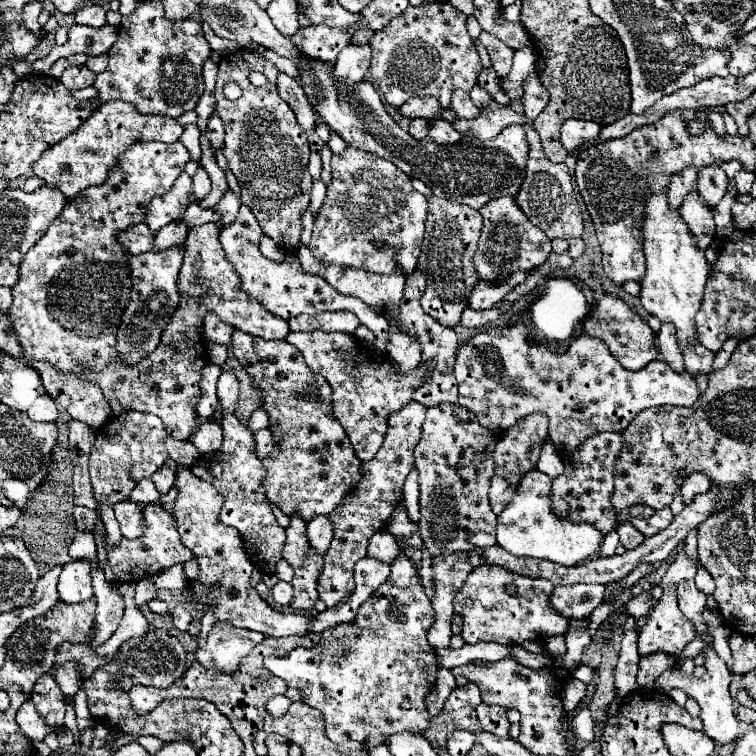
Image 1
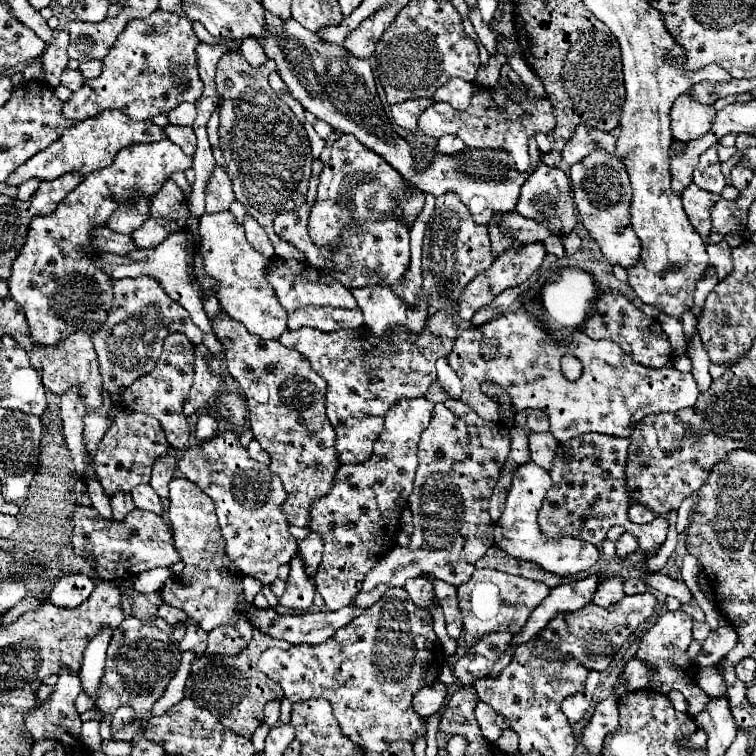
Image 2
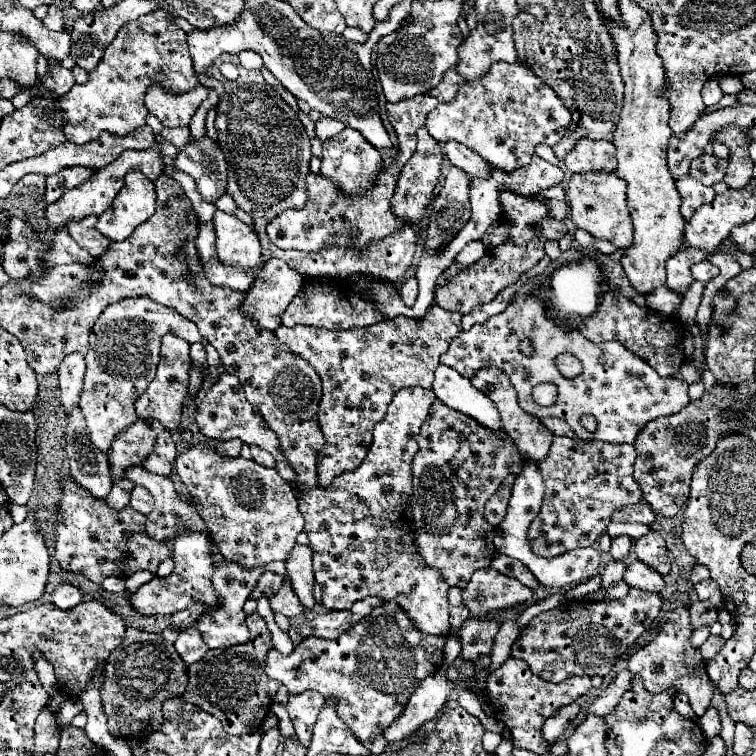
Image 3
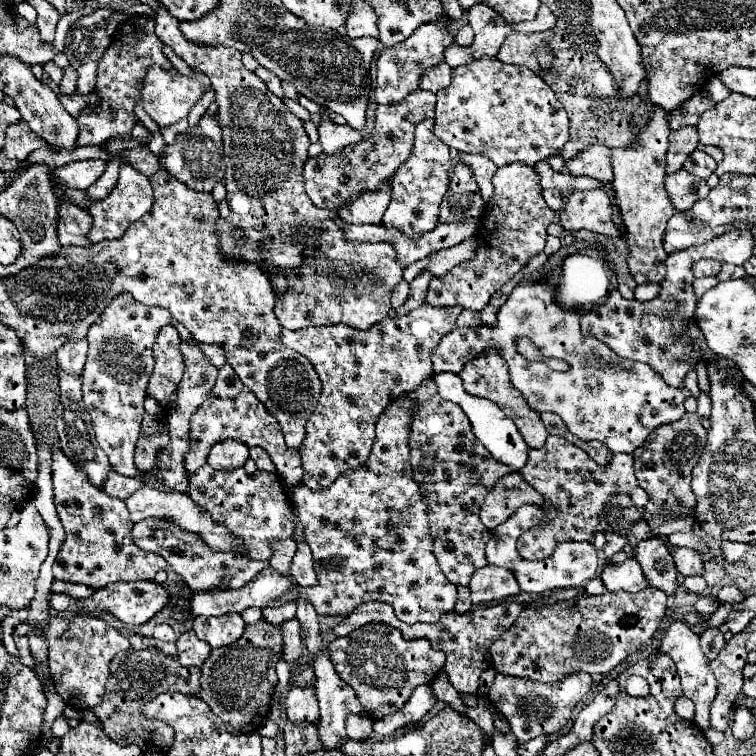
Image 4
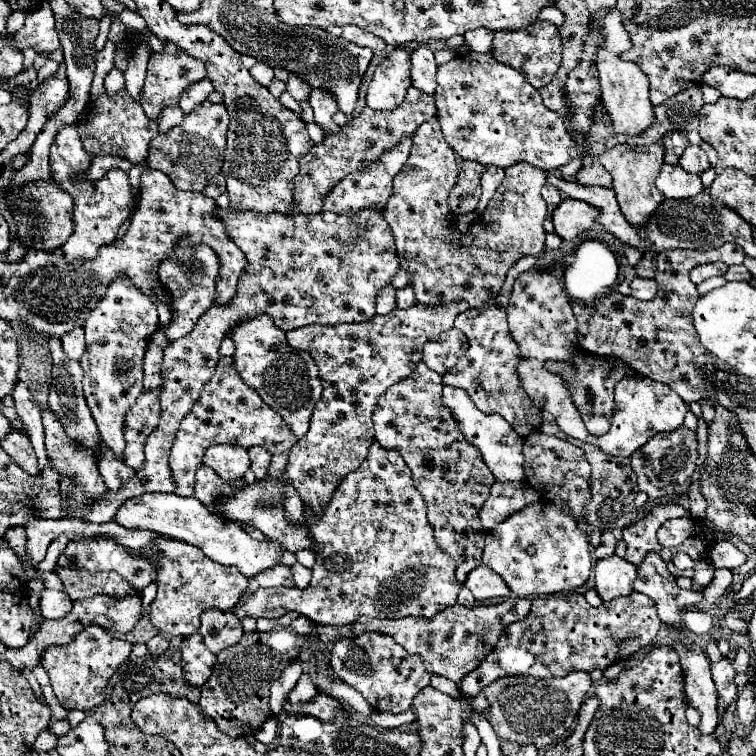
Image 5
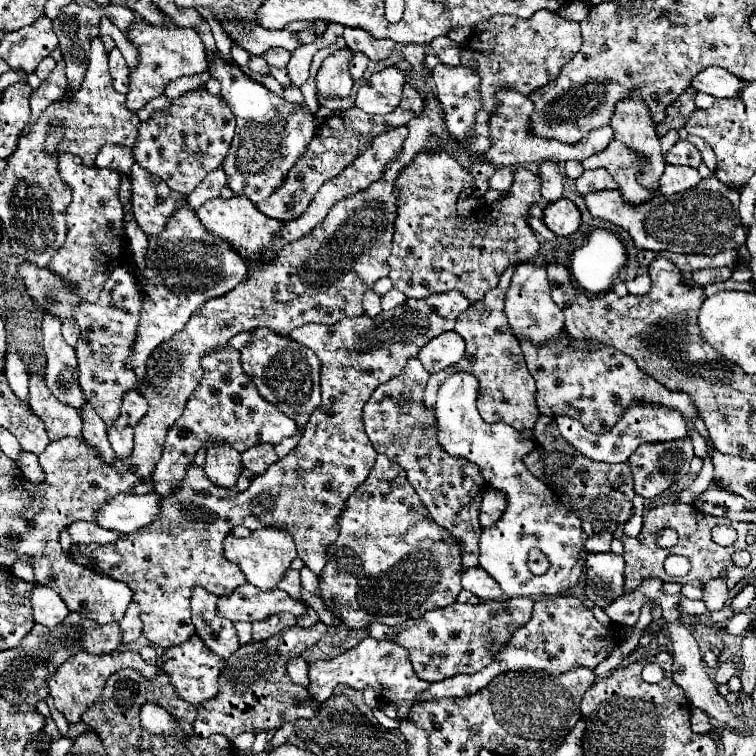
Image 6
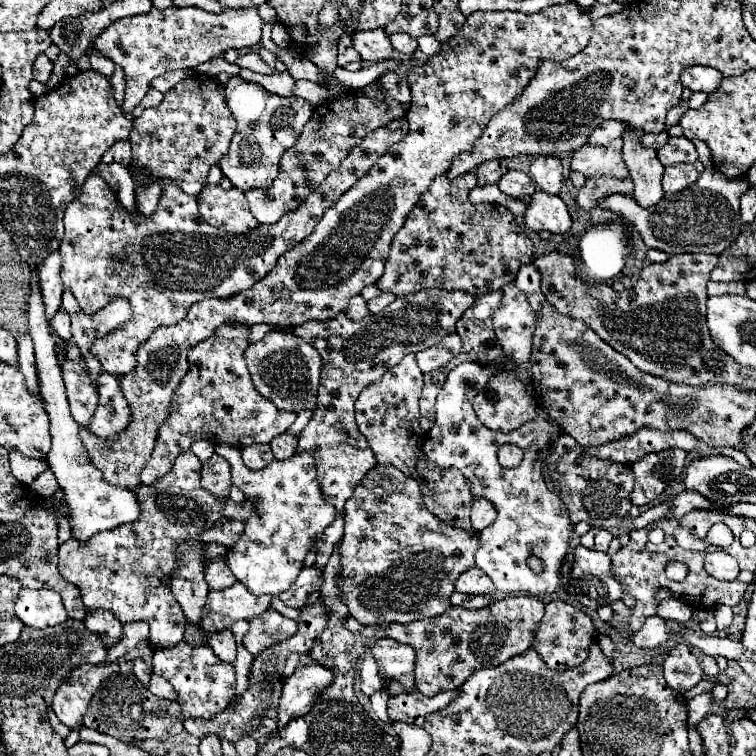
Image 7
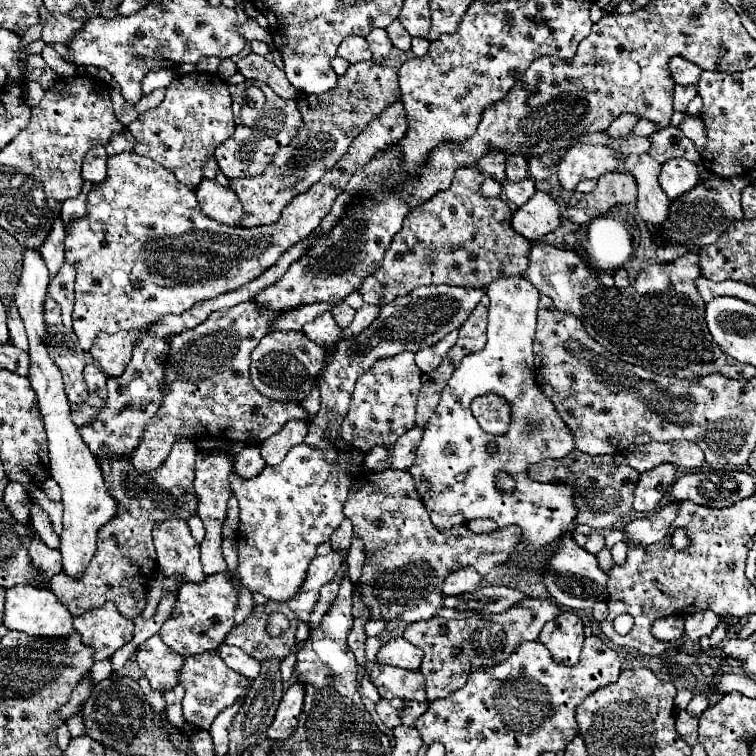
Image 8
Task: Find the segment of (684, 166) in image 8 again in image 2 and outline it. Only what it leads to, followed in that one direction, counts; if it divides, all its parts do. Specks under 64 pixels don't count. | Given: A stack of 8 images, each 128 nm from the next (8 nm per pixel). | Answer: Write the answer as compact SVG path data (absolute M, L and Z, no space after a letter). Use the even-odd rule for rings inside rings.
M690 184L682 192L682 202L684 202L684 210L688 214L688 220L690 220L690 224L694 226L694 230L704 240L708 240L708 236L710 236L710 228L712 228L710 210L712 210L712 206L716 204L718 198L720 198L718 194L704 192L696 184Z

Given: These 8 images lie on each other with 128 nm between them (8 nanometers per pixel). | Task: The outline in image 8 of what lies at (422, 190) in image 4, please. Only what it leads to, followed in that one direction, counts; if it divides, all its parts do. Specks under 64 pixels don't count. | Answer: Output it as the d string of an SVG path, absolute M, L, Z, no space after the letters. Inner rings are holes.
M476 166L460 168L448 190L408 212L402 230L384 254L382 266L360 284L358 292L364 302L384 306L422 284L488 288L498 278L524 274L530 242L508 226L512 212L506 200L482 196L482 182L484 176Z

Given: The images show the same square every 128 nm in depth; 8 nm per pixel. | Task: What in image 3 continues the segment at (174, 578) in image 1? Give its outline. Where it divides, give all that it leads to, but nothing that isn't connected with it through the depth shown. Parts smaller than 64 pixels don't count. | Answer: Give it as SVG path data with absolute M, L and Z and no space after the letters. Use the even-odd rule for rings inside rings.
M144 570L134 572L132 576L126 578L126 588L128 588L128 590L138 590L144 582L148 582L148 580L152 580L152 578L154 578L154 574L150 574L150 572L144 572Z

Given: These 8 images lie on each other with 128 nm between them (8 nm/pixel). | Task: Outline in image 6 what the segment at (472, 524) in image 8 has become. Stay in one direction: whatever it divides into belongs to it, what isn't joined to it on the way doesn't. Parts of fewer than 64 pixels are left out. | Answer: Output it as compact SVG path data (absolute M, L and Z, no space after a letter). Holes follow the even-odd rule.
M486 490L480 504L480 526L488 528L500 520L506 506L506 496L496 490Z

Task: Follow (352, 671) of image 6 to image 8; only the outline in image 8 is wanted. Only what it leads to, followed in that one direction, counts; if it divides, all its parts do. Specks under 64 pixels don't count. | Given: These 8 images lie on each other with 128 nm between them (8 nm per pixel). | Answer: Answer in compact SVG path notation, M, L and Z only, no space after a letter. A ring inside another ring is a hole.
M394 638L394 640L386 642L386 646L378 652L378 662L398 666L404 670L418 670L422 656L424 654L420 652L420 648L416 648L408 640ZM294 682L286 690L286 694L276 710L274 722L268 728L270 740L286 740L296 730L298 716L302 712L302 702L304 702L304 686L300 682Z

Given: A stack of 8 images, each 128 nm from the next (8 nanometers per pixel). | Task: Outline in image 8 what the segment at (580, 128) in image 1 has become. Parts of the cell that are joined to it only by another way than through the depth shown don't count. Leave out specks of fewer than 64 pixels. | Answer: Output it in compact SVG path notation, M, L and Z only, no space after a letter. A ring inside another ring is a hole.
M608 172L598 178L598 186L590 194L574 192L568 202L568 220L574 224L588 224L606 214L616 204L636 202L636 180L632 174Z

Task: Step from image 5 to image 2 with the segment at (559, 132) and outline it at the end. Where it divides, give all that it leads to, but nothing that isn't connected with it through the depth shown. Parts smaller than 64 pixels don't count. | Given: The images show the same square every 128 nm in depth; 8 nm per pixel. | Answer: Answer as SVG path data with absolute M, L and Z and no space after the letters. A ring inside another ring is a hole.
M508 64L500 70L500 80L496 88L480 88L472 94L472 100L466 110L454 110L450 104L432 104L418 120L418 132L440 138L444 134L458 136L468 148L480 150L504 150L514 158L518 172L528 172L532 168L528 156L528 140L538 132L552 132L556 126L554 108L548 98L530 100L528 98L528 84L512 72Z

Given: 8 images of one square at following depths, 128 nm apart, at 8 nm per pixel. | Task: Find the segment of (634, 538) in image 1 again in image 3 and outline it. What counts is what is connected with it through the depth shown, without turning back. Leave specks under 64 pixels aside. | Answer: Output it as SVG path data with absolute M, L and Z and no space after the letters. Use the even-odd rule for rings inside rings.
M616 536L616 538L612 538L612 548L610 548L612 558L614 560L622 560L630 552L630 546L632 546L632 538L630 536Z

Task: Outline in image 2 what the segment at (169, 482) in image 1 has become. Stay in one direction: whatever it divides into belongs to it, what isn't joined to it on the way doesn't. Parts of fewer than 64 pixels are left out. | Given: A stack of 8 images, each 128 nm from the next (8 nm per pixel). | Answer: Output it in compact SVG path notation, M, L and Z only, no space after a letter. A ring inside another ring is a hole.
M160 456L160 460L156 460L156 464L152 466L152 480L150 486L154 488L154 492L158 492L158 496L168 496L168 482L172 480L172 472L176 468L176 458L168 456Z

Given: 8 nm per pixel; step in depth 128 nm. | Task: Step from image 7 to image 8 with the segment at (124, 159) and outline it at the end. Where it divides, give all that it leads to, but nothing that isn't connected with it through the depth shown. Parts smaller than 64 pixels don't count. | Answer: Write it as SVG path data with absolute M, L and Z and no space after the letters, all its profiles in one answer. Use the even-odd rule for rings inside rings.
M116 134L112 136L110 140L110 146L106 148L106 152L112 156L112 154L120 154L120 152L126 152L130 146L132 146L132 138L128 134ZM112 146L112 148L110 148ZM114 150L114 152L112 152Z

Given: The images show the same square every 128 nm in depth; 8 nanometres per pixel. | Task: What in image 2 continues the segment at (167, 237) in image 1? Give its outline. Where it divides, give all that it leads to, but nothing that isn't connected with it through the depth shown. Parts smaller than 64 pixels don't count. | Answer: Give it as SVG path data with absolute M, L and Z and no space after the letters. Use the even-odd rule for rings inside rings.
M174 232L160 246L156 246L152 250L132 250L124 256L100 252L100 254L96 254L96 262L100 262L100 269L108 276L112 276L112 280L136 278L136 276L152 276L152 278L160 280L160 286L164 286L168 296L172 296L176 302L180 302L188 310L188 314L196 322L196 326L202 328L202 334L204 334L202 342L208 346L208 350L214 354L222 352L222 344L216 340L212 326L210 326L210 320L208 320L204 306L202 306L200 284L192 276L194 268L192 268L192 234L190 232L188 234L186 232Z

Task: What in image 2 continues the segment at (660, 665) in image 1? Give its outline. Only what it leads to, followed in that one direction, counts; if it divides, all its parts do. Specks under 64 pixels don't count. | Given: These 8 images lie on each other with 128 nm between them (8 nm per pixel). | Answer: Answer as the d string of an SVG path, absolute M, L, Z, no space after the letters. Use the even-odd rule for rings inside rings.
M632 658L622 672L622 682L628 686L628 690L646 690L648 688L648 680L652 676L652 670L640 662L638 658Z

